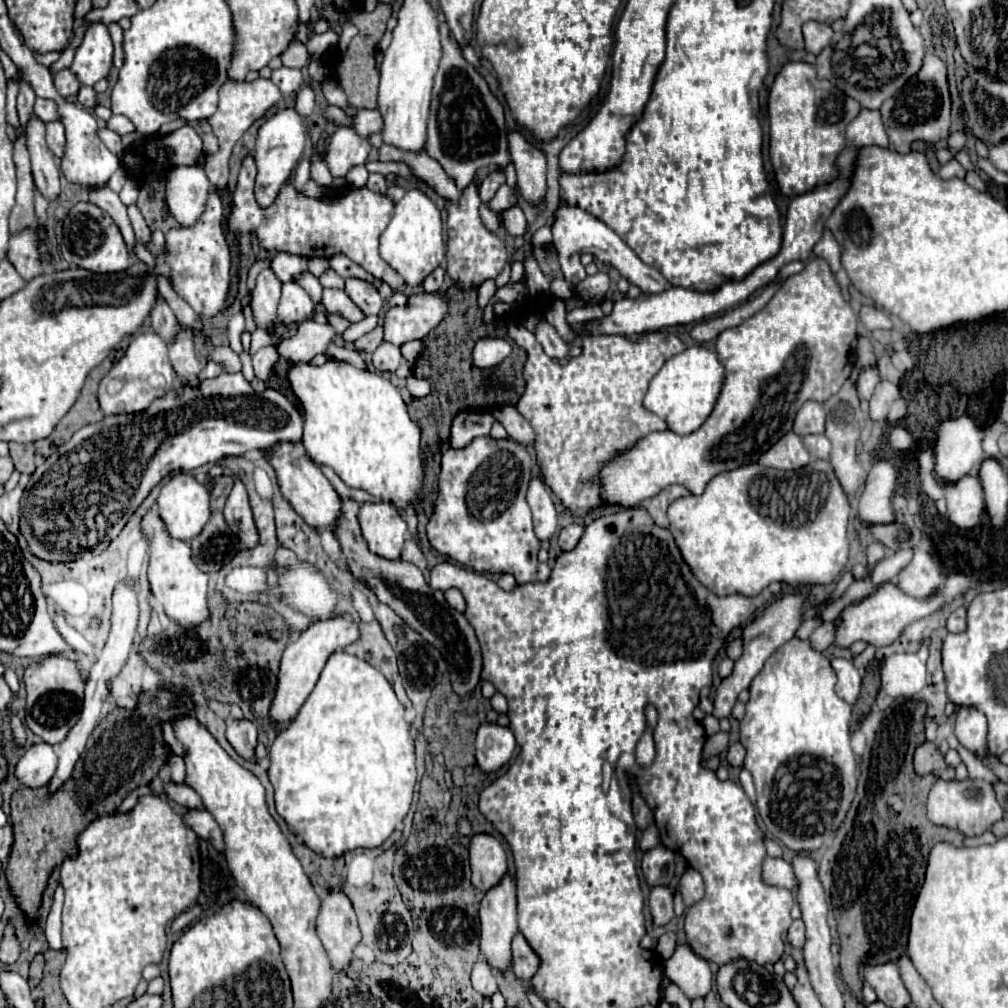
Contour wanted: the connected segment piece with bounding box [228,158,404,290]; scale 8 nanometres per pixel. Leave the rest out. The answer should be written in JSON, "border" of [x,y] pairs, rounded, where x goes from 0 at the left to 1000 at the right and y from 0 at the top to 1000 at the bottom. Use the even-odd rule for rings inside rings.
{"border":[[[242,157],[232,190],[230,212],[226,216],[226,226],[232,232],[252,230],[264,248],[282,248],[302,256],[327,256],[331,252],[343,252],[373,278],[385,280],[389,288],[395,288],[401,282],[397,272],[387,266],[387,262],[381,260],[375,250],[375,228],[381,228],[391,212],[391,200],[385,194],[371,192],[365,187],[345,187],[343,190],[339,190],[339,196],[331,192],[325,198],[315,198],[296,192],[290,181],[286,181],[280,187],[280,192],[276,192],[272,204],[268,204],[268,208],[260,208],[252,196],[252,175],[252,159]]]}

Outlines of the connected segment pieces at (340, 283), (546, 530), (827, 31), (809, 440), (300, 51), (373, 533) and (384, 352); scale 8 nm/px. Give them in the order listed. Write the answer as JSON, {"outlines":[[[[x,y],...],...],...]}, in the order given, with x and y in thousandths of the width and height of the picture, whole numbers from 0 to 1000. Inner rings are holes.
{"outlines":[[[[323,268],[319,274],[317,274],[317,282],[321,286],[341,286],[341,278],[331,272],[331,268]]],[[[530,474],[526,478],[524,500],[528,504],[530,530],[536,536],[544,536],[552,528],[552,524],[554,524],[554,512],[552,512],[552,504],[550,504],[550,498],[546,494],[544,484],[534,474]]],[[[800,22],[798,26],[798,48],[800,52],[812,54],[819,42],[823,42],[825,38],[825,28],[813,22]]],[[[808,431],[808,433],[798,433],[796,435],[798,442],[802,444],[804,452],[810,456],[810,454],[815,454],[815,456],[821,456],[821,450],[823,450],[823,437],[817,433],[817,431]]],[[[290,42],[282,52],[280,52],[280,62],[286,67],[302,67],[306,63],[308,56],[306,50],[300,42]]],[[[361,498],[355,508],[355,518],[371,550],[385,556],[397,554],[403,518],[387,498]]],[[[379,339],[369,351],[369,361],[377,369],[393,369],[397,359],[399,359],[397,345],[387,339]]]]}

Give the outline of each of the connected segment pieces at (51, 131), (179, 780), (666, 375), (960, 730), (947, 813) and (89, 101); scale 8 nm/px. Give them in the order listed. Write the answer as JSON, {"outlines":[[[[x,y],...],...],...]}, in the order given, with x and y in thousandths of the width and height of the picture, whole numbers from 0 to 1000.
{"outlines":[[[[50,121],[50,123],[46,123],[46,141],[48,141],[50,149],[52,149],[58,157],[63,155],[65,135],[63,135],[63,125],[62,125],[62,121]]],[[[169,746],[167,754],[165,754],[165,762],[167,762],[167,768],[169,768],[169,772],[171,772],[175,778],[183,778],[185,764],[183,764],[183,754],[181,754],[177,748]]],[[[685,343],[677,351],[661,357],[655,369],[645,377],[645,385],[639,393],[639,405],[661,417],[663,425],[671,431],[687,431],[704,413],[718,377],[718,365],[712,359],[710,349],[698,343]]],[[[954,700],[948,712],[948,732],[952,738],[956,738],[962,746],[972,748],[978,746],[978,710],[970,706],[968,702],[958,702]]],[[[962,772],[956,776],[929,774],[921,790],[921,812],[923,815],[948,823],[956,829],[972,829],[978,823],[982,823],[986,815],[994,813],[994,800],[986,792],[986,784],[982,776],[962,774]]],[[[81,85],[79,91],[77,91],[77,101],[91,109],[95,105],[95,91],[89,85]]]]}

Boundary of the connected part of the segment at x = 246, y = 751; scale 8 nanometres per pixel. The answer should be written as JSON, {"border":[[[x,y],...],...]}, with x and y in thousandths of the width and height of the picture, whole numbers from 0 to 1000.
{"border":[[[226,714],[224,732],[230,742],[244,754],[252,752],[252,742],[256,738],[256,722],[248,714]]]}

